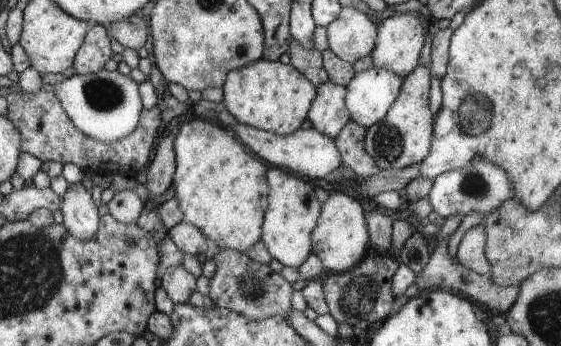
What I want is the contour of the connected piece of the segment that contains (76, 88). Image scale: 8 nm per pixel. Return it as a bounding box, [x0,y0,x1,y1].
[53,69,144,143]

